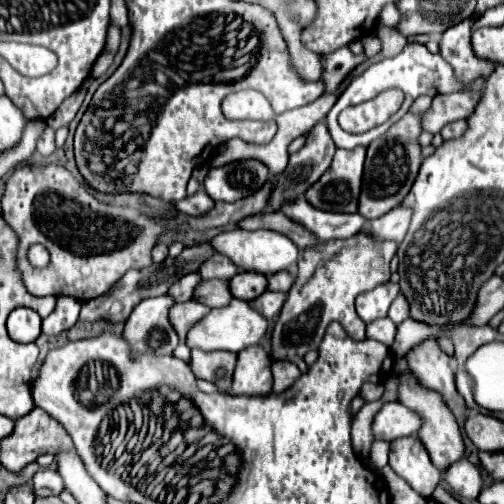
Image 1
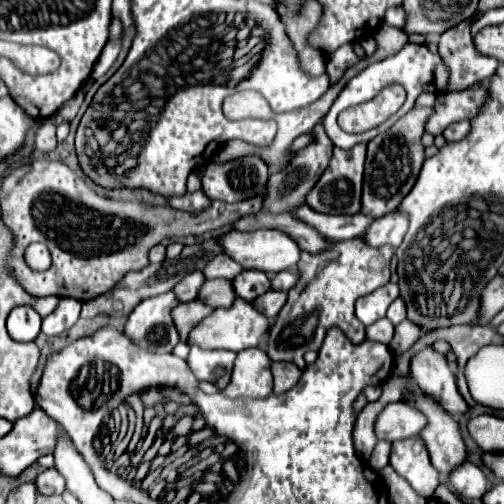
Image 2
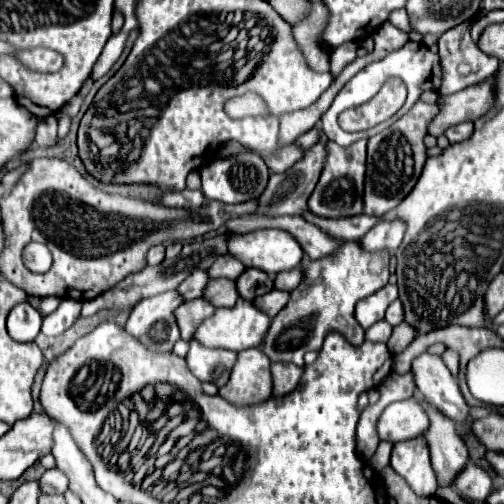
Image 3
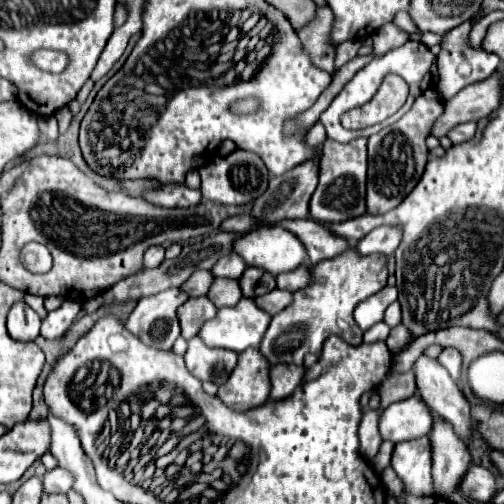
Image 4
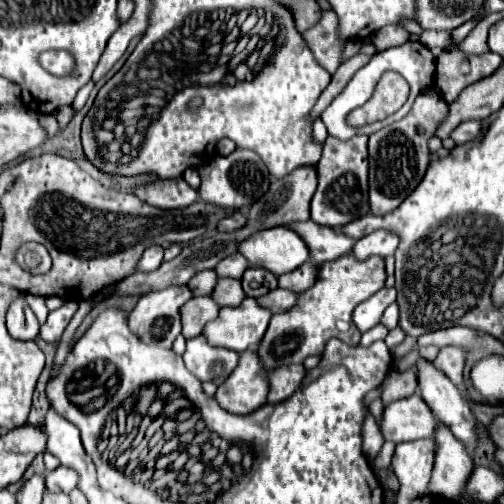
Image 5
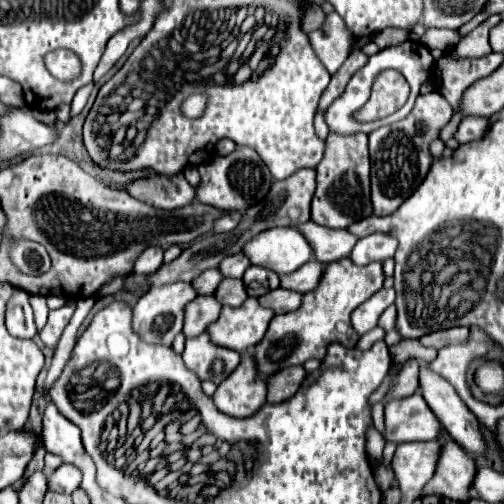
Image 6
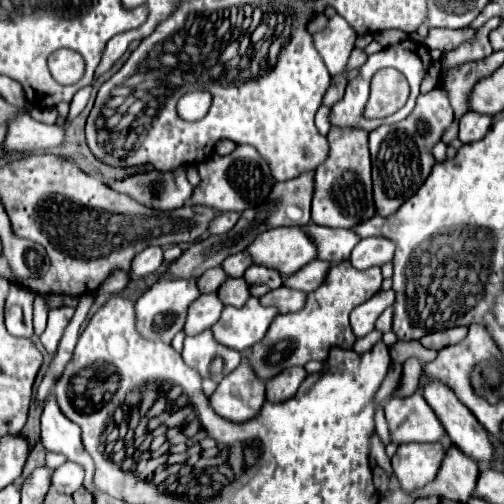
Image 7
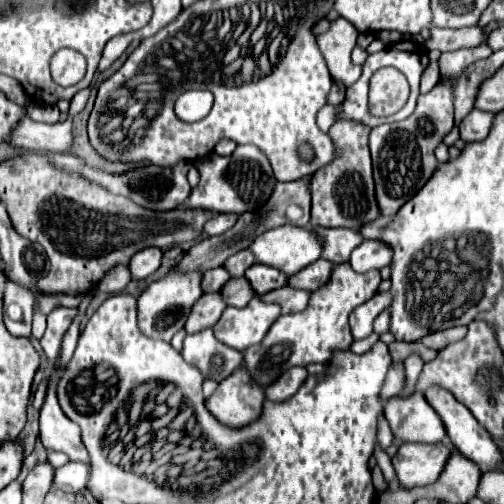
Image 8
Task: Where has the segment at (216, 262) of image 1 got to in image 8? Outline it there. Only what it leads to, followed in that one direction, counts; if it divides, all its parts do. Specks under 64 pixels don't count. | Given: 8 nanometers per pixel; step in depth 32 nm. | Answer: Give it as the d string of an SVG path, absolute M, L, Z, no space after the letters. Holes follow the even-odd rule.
M242 250L242 252L236 252L234 256L230 256L226 262L224 262L224 268L228 268L228 274L234 276L234 278L240 278L244 276L244 272L254 264L254 256L250 250Z

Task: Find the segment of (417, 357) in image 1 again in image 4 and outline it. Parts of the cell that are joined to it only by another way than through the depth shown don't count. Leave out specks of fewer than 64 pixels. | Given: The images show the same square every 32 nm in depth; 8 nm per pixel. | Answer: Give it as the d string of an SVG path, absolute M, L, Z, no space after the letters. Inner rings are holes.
M426 354L414 362L414 374L420 398L434 414L448 420L456 434L466 442L470 436L472 418L470 404L466 402L458 384L450 378L448 372L444 372L444 366L438 362L438 358L430 358Z

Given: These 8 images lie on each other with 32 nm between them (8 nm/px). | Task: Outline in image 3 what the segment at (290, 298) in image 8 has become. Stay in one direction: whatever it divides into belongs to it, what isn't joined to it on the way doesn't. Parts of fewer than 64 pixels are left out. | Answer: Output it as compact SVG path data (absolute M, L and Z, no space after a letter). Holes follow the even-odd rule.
M272 290L264 296L258 296L254 300L254 306L260 308L264 314L268 314L270 318L274 318L286 304L288 304L288 292L280 292L280 290Z

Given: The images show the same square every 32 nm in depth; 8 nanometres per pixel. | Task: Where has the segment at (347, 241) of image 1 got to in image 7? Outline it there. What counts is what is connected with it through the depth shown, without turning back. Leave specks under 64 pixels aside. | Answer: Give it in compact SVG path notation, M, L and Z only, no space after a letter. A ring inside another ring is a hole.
M344 260L342 264L332 264L324 284L316 292L310 292L306 296L304 308L292 314L278 314L272 320L264 340L254 344L254 348L248 352L248 360L256 376L262 382L268 382L272 376L290 366L304 366L310 360L324 362L328 358L330 348L336 344L340 348L352 348L356 336L350 328L348 316L356 306L360 306L380 290L382 280L384 278L380 266L358 270L350 264L350 260Z

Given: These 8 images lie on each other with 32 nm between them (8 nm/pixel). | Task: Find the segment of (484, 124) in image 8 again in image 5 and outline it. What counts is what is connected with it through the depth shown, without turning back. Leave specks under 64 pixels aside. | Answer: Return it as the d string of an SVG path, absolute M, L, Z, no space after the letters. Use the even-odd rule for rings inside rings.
M468 120L468 122L460 124L458 128L454 128L452 134L450 134L450 138L452 138L456 144L464 144L464 142L474 140L478 134L480 134L480 122L478 122L478 120Z

